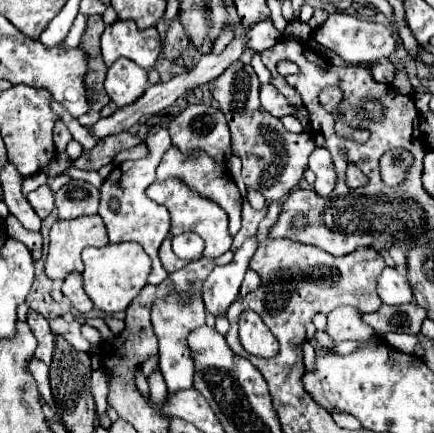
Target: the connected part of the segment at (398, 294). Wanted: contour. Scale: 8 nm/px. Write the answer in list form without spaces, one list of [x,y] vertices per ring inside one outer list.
[[[385,267],[383,273],[377,279],[377,295],[387,305],[401,305],[409,303],[413,299],[413,291],[405,279],[395,267]]]

